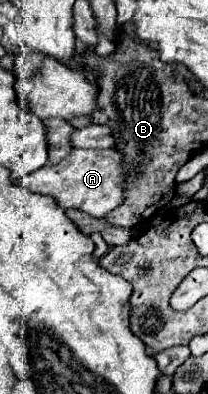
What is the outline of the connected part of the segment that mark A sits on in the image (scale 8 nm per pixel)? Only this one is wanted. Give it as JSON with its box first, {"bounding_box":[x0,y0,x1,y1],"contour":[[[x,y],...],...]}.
{"bounding_box":[17,149,125,217],"contour":[[[73,149],[59,165],[45,165],[41,169],[37,169],[35,173],[23,177],[17,181],[17,185],[33,191],[33,193],[41,193],[41,195],[49,195],[53,197],[59,207],[63,209],[81,209],[83,213],[89,213],[93,217],[105,217],[105,213],[113,211],[117,205],[121,205],[123,201],[123,189],[121,185],[125,183],[125,169],[121,165],[121,153],[115,149]]]}

